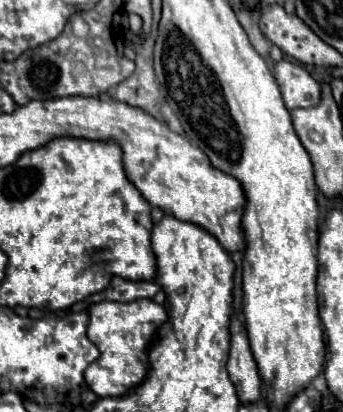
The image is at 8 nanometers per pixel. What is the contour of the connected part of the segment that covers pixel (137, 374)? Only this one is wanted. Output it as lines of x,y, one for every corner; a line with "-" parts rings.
153,300
133,302
97,302
87,308
89,324
87,338
99,348
101,356
85,370
87,386
99,396
123,396
129,388
137,386
147,372
147,346
161,322
167,320
163,306

